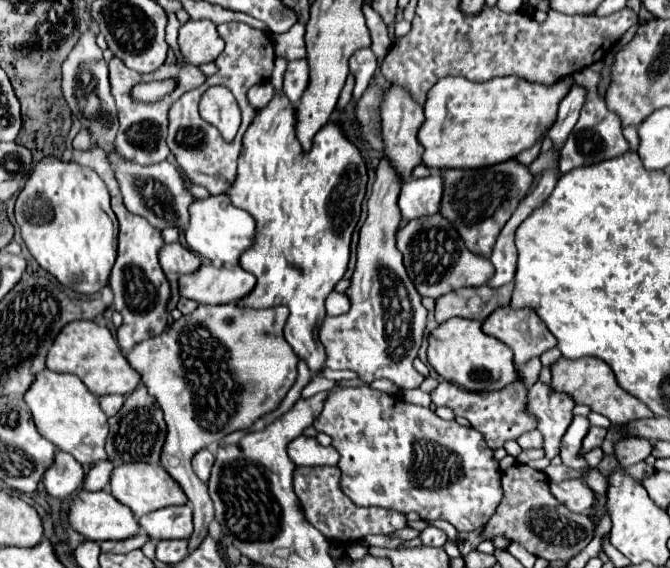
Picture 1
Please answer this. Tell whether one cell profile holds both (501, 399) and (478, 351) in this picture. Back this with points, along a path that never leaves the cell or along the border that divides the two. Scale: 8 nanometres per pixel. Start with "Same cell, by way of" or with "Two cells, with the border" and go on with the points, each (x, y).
Two cells, with the border (444, 381), (452, 382), (459, 388), (469, 392), (500, 390), (515, 381), (518, 370)

